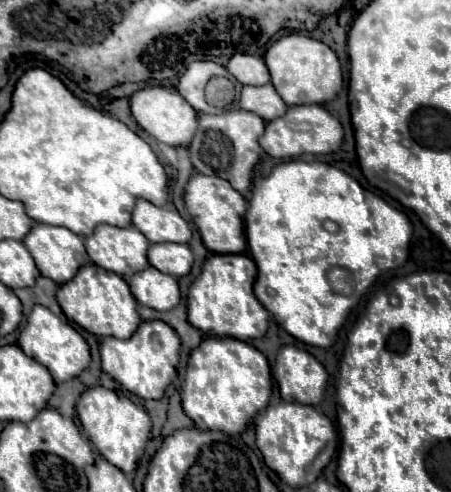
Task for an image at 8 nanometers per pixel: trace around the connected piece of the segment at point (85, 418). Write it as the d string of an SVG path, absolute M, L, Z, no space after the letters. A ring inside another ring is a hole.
M89 388L83 392L83 396L77 402L77 416L83 424L83 430L87 432L93 446L99 450L99 454L123 470L125 474L133 472L137 468L137 460L141 458L145 444L151 436L151 422L145 408L137 406L133 400L129 400L125 394L107 390L107 388Z

